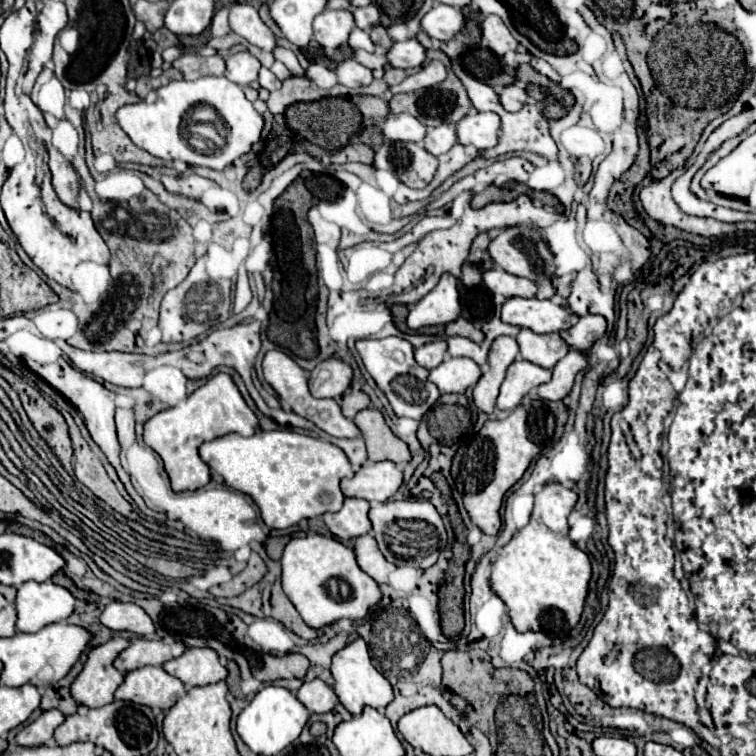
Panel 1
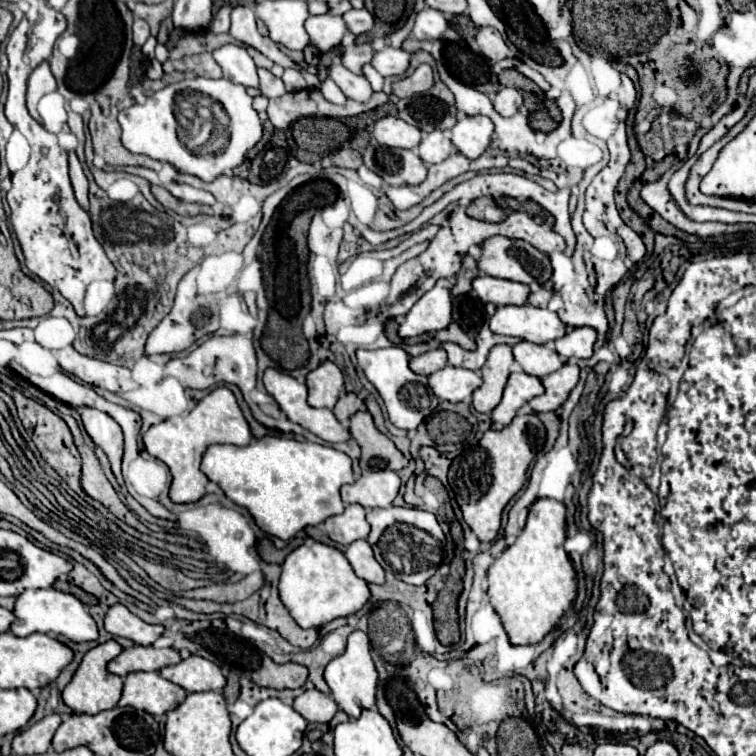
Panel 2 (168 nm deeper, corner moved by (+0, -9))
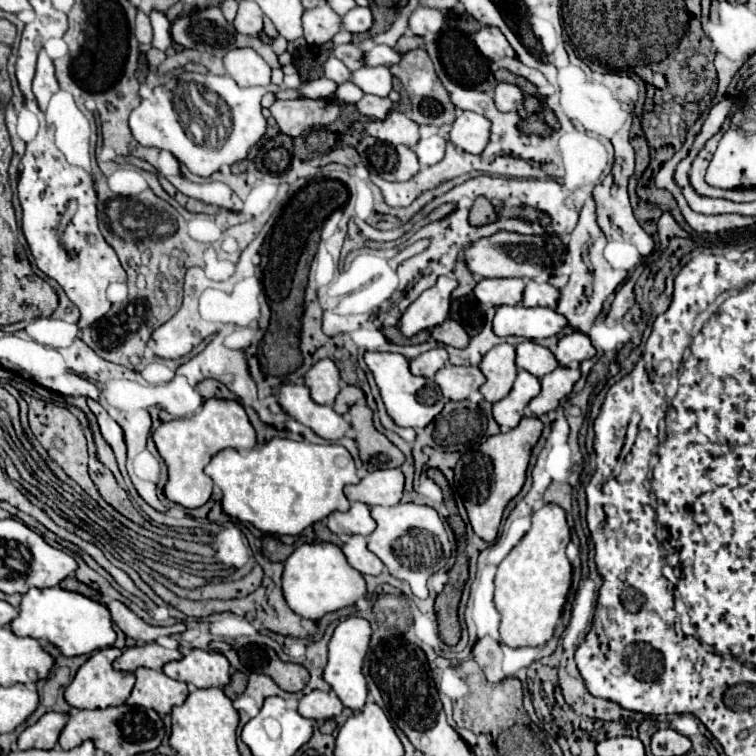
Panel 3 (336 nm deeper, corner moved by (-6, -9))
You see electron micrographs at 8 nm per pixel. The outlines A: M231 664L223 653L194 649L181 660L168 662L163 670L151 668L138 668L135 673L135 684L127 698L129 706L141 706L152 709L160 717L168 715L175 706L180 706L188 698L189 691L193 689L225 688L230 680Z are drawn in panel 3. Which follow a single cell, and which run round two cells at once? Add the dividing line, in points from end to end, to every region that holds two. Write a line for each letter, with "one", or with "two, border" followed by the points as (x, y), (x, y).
A: two, border (163, 670), (169, 677), (183, 681), (190, 689)

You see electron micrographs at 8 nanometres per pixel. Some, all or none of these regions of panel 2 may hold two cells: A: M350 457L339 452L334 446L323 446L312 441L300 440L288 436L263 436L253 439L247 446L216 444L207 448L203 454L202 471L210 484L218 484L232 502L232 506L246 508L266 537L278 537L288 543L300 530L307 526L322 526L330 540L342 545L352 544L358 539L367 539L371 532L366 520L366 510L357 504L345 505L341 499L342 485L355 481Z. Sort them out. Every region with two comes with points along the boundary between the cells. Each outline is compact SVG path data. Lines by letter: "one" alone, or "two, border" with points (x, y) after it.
A: two, border (345, 505), (340, 513), (330, 515), (322, 525)

